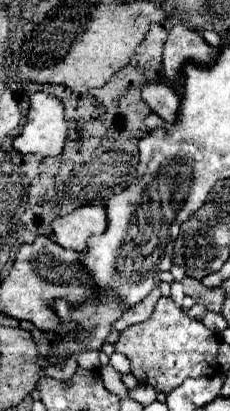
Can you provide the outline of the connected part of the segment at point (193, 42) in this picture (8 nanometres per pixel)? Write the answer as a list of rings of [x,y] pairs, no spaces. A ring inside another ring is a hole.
[[[175,24],[163,50],[163,74],[167,80],[175,80],[185,64],[205,64],[209,62],[209,54],[211,46],[199,32],[187,28],[185,24]]]

